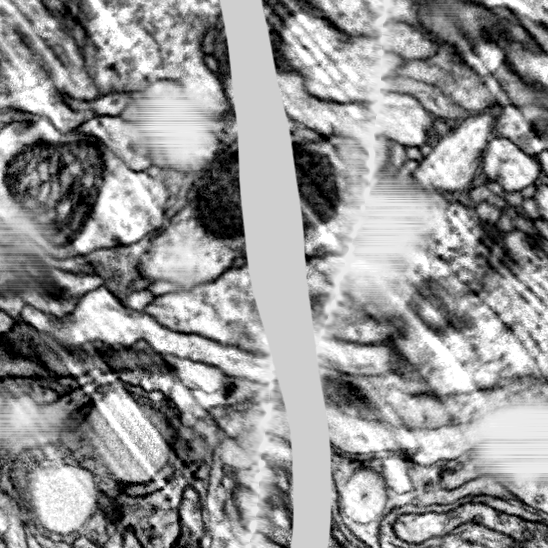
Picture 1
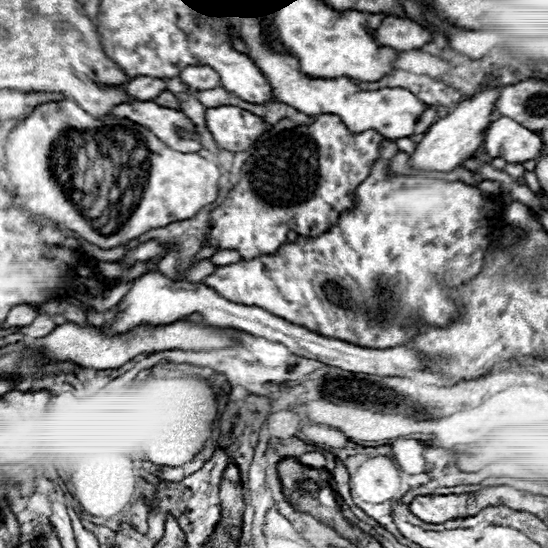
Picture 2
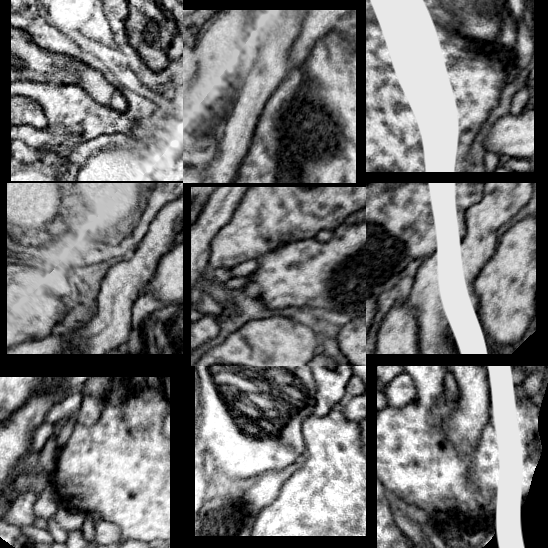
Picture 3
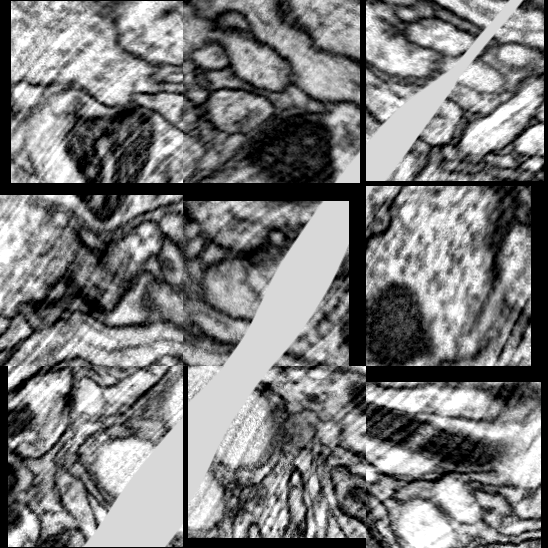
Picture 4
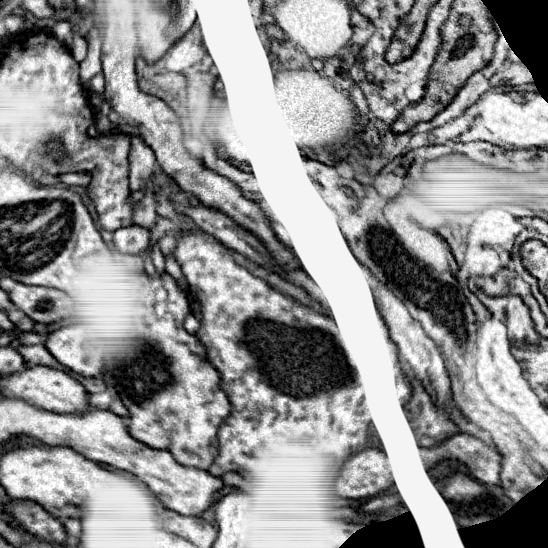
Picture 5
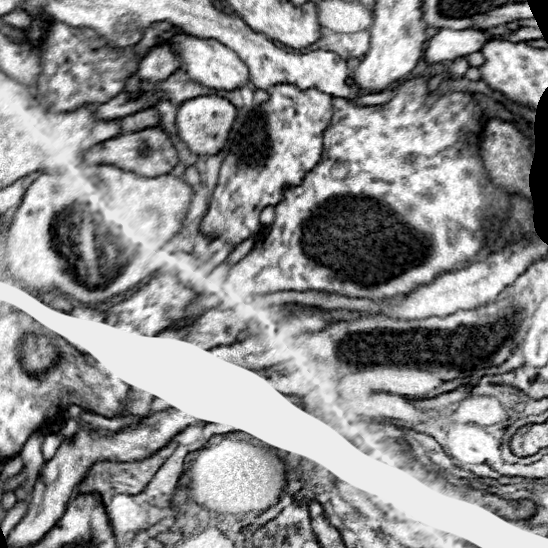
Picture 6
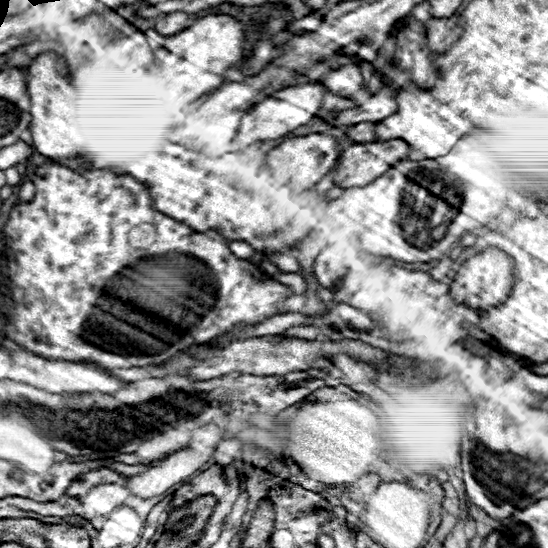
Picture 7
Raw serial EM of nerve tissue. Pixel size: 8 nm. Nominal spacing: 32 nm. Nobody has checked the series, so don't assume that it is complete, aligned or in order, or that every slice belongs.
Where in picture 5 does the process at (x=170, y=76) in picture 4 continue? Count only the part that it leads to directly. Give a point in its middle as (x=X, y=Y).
(x=0, y=323)

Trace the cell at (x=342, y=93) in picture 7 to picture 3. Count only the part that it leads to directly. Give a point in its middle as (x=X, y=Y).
(x=401, y=389)

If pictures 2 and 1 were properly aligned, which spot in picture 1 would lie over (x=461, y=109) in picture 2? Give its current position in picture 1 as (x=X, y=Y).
(x=464, y=125)

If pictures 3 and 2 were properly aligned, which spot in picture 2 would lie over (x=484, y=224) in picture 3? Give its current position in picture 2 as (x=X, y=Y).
(x=358, y=106)

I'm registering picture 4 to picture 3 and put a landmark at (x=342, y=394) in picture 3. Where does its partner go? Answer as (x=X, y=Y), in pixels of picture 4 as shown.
(x=169, y=92)

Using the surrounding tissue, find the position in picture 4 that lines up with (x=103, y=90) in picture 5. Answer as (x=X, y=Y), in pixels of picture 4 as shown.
(x=48, y=323)

